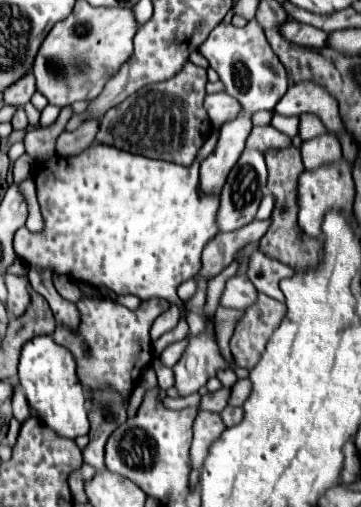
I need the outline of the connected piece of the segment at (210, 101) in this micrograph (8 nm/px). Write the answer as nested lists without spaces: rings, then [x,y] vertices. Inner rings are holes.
[[[217,92],[217,94],[209,94],[205,98],[205,110],[209,112],[211,122],[215,122],[217,126],[221,126],[223,122],[229,122],[229,120],[237,118],[243,108],[227,92]]]

